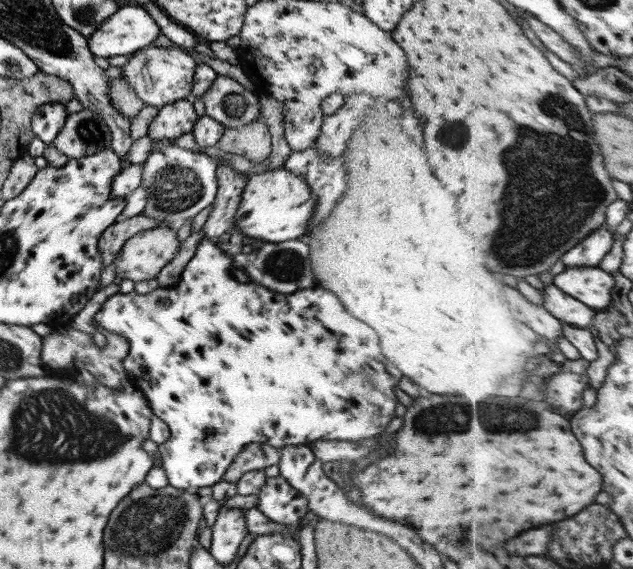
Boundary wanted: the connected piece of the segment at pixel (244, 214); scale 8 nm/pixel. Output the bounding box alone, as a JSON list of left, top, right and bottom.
[234,168,316,243]

